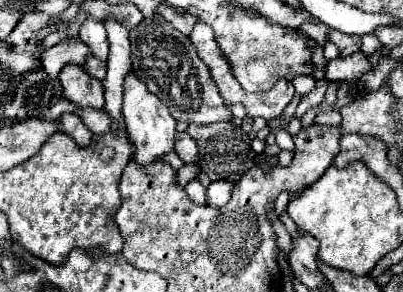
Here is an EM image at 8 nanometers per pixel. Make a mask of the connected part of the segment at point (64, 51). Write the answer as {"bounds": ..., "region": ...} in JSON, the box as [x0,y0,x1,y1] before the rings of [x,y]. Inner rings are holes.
{"bounds":[42,38,90,78],"region":[[[66,38],[42,52],[42,68],[52,78],[58,78],[64,64],[82,66],[82,62],[86,62],[86,54],[90,54],[90,48],[80,38]]]}

